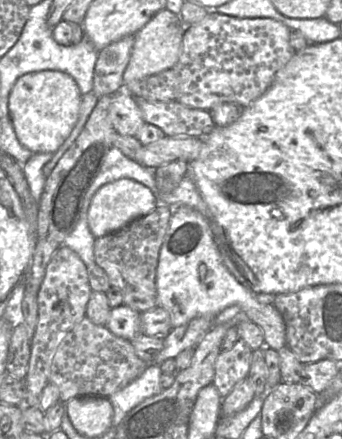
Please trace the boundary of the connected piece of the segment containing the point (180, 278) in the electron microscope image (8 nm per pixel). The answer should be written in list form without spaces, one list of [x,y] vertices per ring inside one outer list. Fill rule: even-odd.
[[[178,206],[173,209],[169,228],[164,238],[156,274],[157,303],[170,315],[173,328],[187,324],[200,316],[216,317],[219,313],[232,305],[240,307],[249,321],[258,325],[264,334],[264,347],[276,351],[286,346],[286,326],[282,313],[272,304],[271,300],[259,299],[249,286],[241,284],[228,270],[219,244],[214,235],[211,223],[201,212],[188,207]]]

